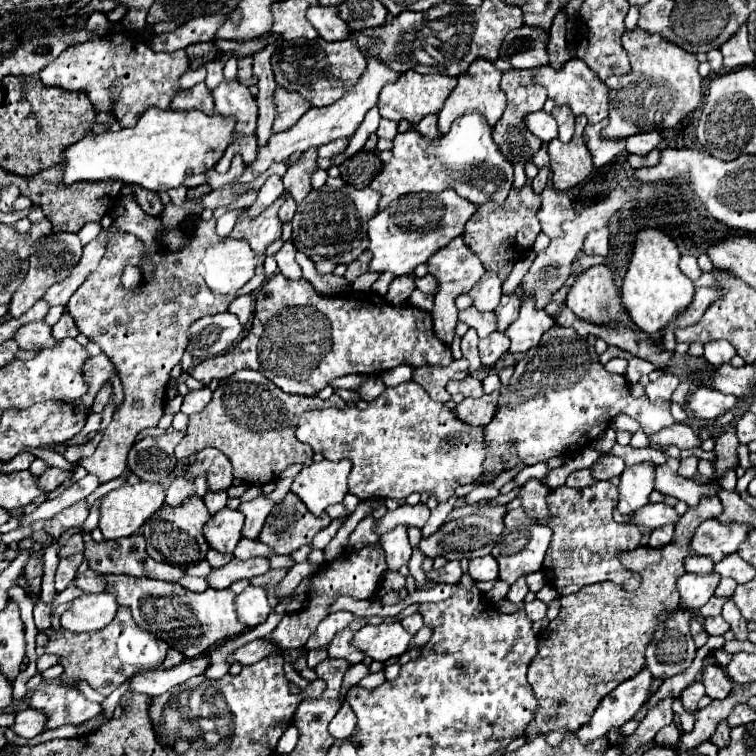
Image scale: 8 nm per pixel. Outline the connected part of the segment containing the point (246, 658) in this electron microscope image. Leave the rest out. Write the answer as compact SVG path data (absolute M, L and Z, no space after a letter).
M253 640L237 650L231 652L231 656L227 658L229 664L239 662L241 666L249 666L253 662L259 662L261 658L265 658L269 652L273 652L277 646L273 646L269 640Z

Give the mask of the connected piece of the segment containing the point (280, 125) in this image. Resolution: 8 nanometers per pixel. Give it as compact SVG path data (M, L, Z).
M279 86L275 90L275 106L277 106L277 118L273 122L273 132L289 130L311 108L311 104L303 100L299 92L289 92Z

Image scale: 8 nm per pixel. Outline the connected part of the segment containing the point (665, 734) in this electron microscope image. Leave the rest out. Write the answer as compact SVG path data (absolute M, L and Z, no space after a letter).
M671 722L667 724L663 730L659 730L657 734L657 744L659 746L667 746L671 750L675 750L679 746L679 740L681 740L681 728L677 722Z

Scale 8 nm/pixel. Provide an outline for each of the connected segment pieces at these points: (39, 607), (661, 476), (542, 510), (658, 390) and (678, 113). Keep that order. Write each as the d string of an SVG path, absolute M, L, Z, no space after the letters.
M37 602L37 604L35 604L33 616L35 616L35 626L37 626L39 632L45 632L45 630L51 628L51 622L49 622L51 606L53 606L53 604L43 604L43 602Z
M667 458L665 464L659 464L655 470L655 490L659 490L665 496L673 496L677 500L687 502L689 506L697 506L701 496L713 496L717 492L711 484L699 484L689 478L681 478L677 474L679 460Z
M531 478L517 494L523 502L523 510L527 512L527 516L541 524L545 524L553 518L549 512L549 506L547 506L547 494L549 494L549 488L545 484L539 484L539 480L535 480L535 478Z
M661 374L659 380L649 382L645 386L645 394L651 402L655 400L671 400L671 394L675 392L675 388L679 386L679 378L673 374Z
M639 26L623 32L623 48L629 54L631 72L605 80L609 88L609 126L601 130L601 138L623 140L637 132L673 128L701 104L703 78L697 72L699 60L695 54Z

